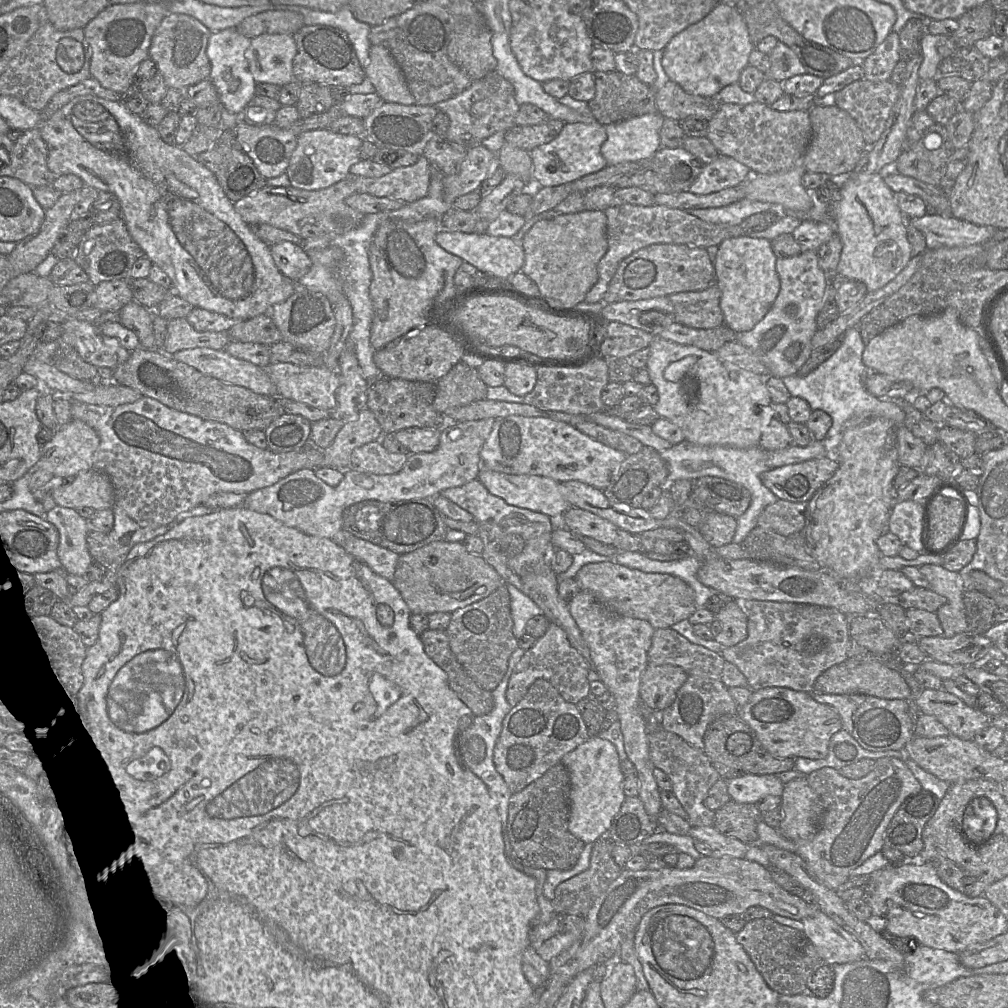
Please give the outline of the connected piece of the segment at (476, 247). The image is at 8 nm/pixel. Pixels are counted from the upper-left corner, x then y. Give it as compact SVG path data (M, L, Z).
M440 229L435 236L435 240L445 251L460 257L477 270L502 279L509 279L512 275L521 271L524 265L525 258L522 244L517 244L512 238L490 236L487 233L451 232Z

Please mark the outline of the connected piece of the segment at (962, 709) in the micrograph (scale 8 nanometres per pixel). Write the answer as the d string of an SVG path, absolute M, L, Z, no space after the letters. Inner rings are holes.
M923 689L916 699L916 709L920 713L934 716L948 729L950 734L963 740L973 740L976 734L992 725L991 717L977 707L966 705L961 699L944 689Z

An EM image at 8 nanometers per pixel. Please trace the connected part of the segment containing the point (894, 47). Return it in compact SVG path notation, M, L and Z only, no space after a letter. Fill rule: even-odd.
M890 32L886 39L862 63L864 79L878 82L889 80L898 61L900 39L899 34Z

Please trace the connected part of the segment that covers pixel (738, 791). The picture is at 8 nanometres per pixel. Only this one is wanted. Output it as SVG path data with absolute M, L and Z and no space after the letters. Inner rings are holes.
M747 774L726 781L730 800L738 803L755 804L769 795L782 797L784 791L784 783L773 774Z

